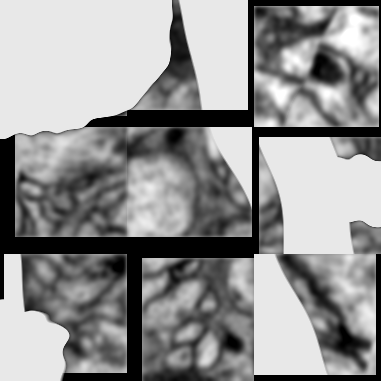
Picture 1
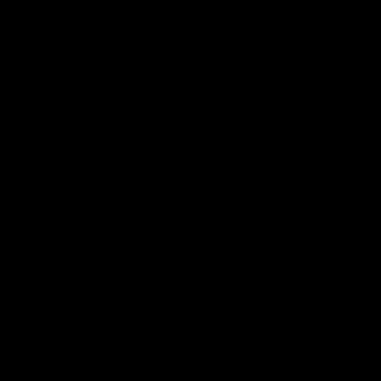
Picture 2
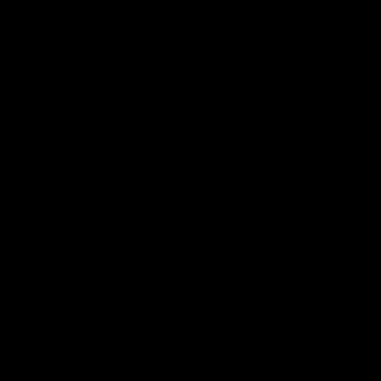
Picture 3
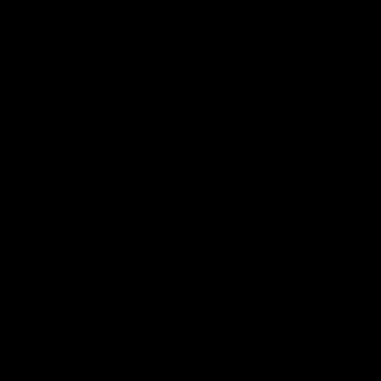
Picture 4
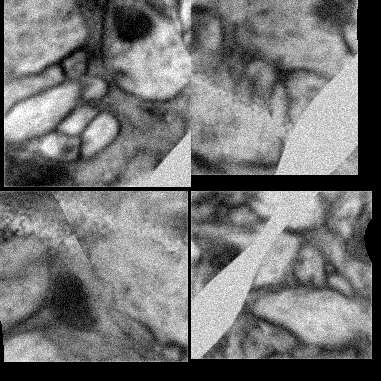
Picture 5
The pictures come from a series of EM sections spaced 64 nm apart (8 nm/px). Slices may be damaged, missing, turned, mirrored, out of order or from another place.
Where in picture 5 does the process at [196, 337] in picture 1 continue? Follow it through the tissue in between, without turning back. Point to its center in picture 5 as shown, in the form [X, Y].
[82, 115]

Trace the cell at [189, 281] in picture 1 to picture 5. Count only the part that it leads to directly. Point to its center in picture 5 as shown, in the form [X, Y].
[32, 118]

